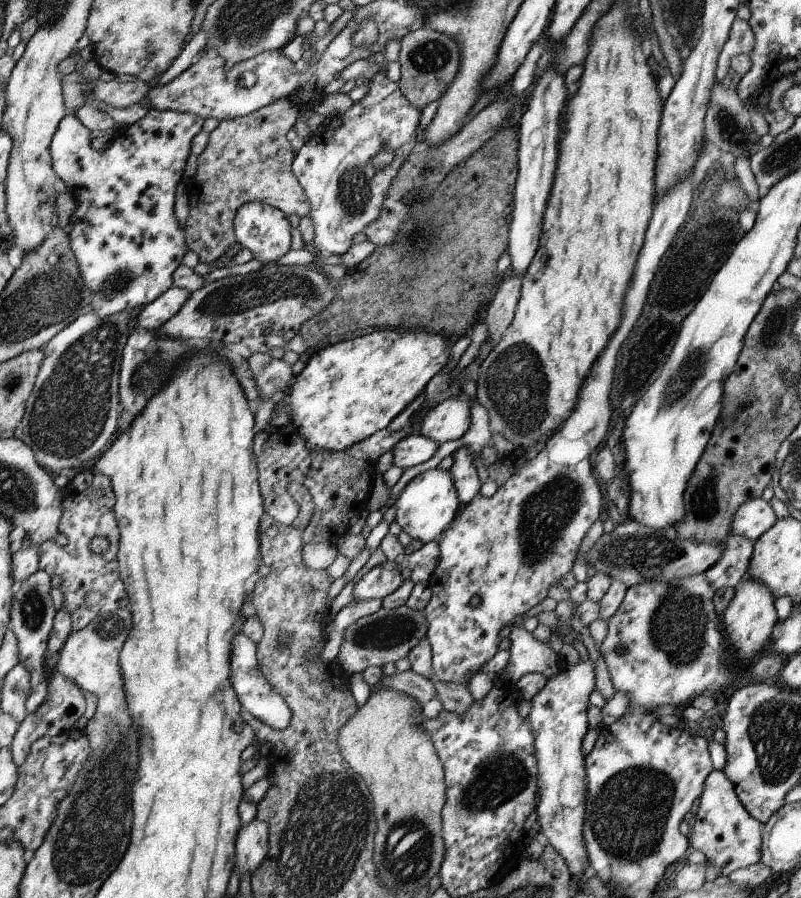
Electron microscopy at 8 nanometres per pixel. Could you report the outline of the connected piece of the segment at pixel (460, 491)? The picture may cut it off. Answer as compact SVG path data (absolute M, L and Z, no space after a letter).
M462 447L453 453L454 465L450 468L460 504L468 505L480 493L481 481L477 474L472 451Z

